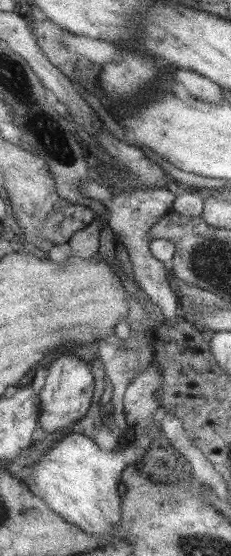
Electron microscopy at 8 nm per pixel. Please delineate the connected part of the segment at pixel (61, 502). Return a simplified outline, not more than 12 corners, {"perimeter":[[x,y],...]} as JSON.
{"perimeter":[[155,426],[118,451],[69,433],[26,467],[38,497],[88,535],[120,520],[121,472]]}

